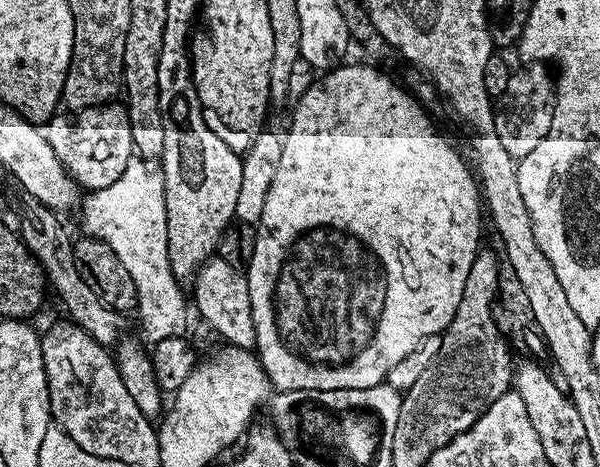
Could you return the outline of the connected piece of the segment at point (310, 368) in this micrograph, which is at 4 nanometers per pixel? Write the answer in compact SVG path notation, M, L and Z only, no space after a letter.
M340 64L338 67L324 72L323 77L316 85L311 85L299 97L299 102L295 105L295 114L291 117L291 126L283 137L283 150L281 151L281 164L277 166L277 175L273 175L273 187L269 187L269 195L265 198L265 211L261 211L261 219L257 223L255 234L255 246L251 262L245 267L247 286L249 287L249 301L253 311L253 323L255 324L255 349L257 358L263 365L264 371L271 380L272 386L283 393L302 394L304 389L307 393L327 393L334 395L339 389L364 389L374 385L384 384L393 367L405 359L422 341L427 337L437 337L442 334L444 329L449 327L453 315L457 315L457 303L461 303L461 291L465 291L465 279L469 279L469 267L473 267L473 259L476 253L480 252L479 245L479 209L481 213L481 189L477 184L473 171L463 162L463 157L435 130L433 122L427 118L428 110L398 80L390 81L386 77L387 73L372 67L370 64L347 65Z

